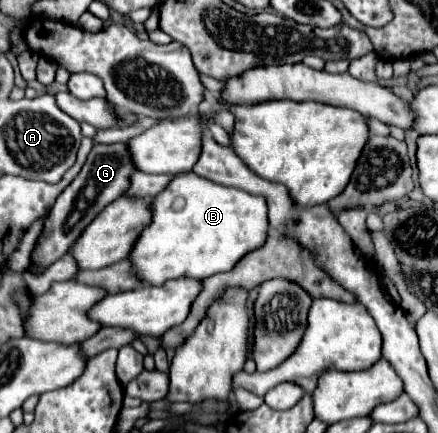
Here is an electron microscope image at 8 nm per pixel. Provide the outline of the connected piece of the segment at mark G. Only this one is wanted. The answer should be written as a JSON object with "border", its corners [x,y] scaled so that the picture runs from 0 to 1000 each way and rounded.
{"border":[[[260,330],[260,335],[215,335],[205,349],[187,395],[174,404],[174,413],[142,441],[142,450],[128,460],[114,501],[105,506],[100,533],[91,538],[87,570],[73,584],[73,617],[78,626],[100,626],[110,612],[119,612],[128,598],[137,598],[146,584],[164,575],[174,552],[187,543],[187,533],[210,515],[210,506],[256,464],[279,455],[279,441],[297,432],[297,404],[306,404],[311,386],[297,367],[297,353],[288,349],[288,330]]]}

